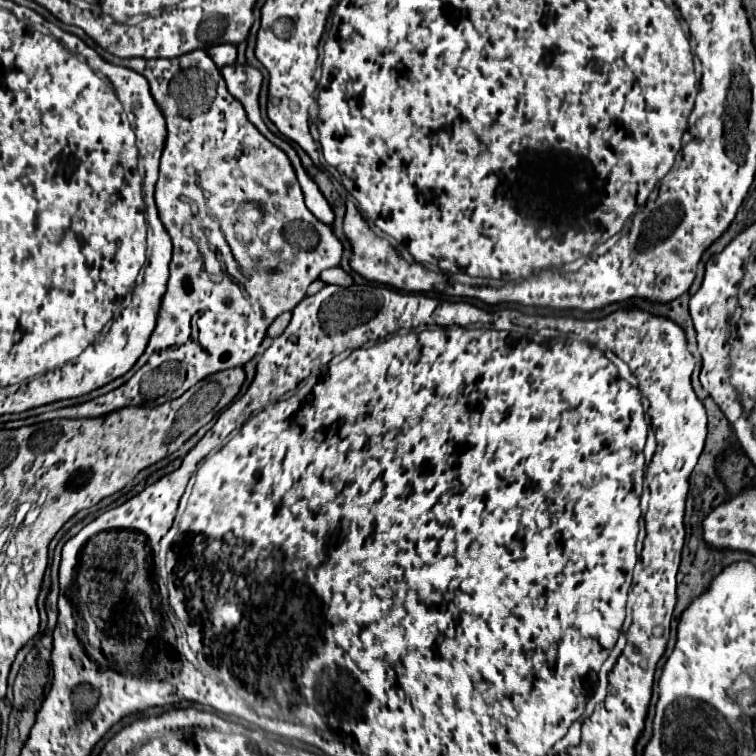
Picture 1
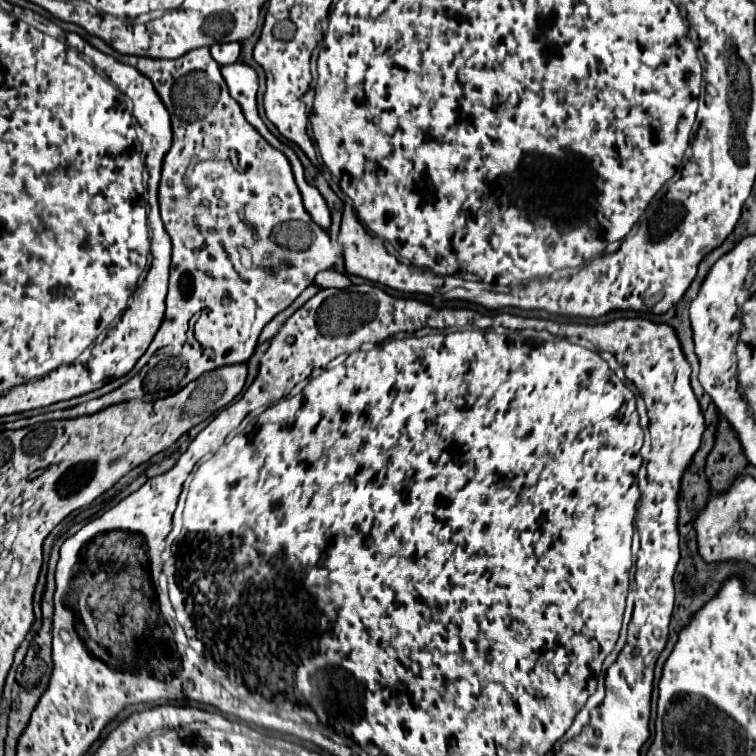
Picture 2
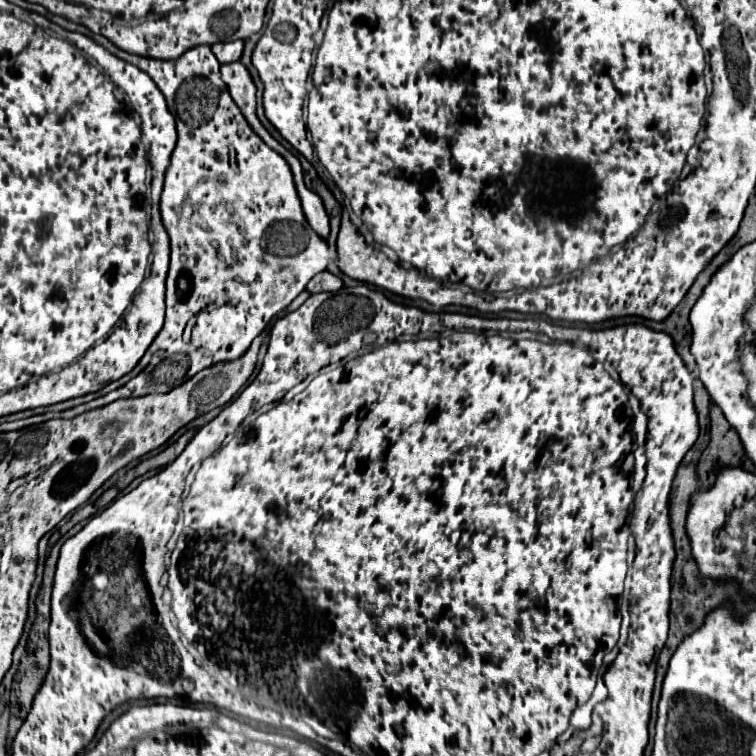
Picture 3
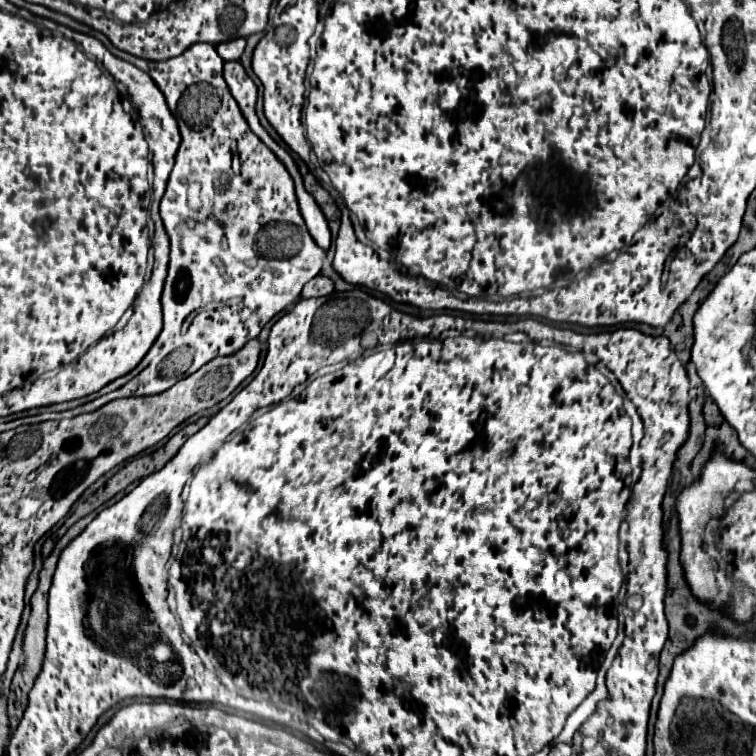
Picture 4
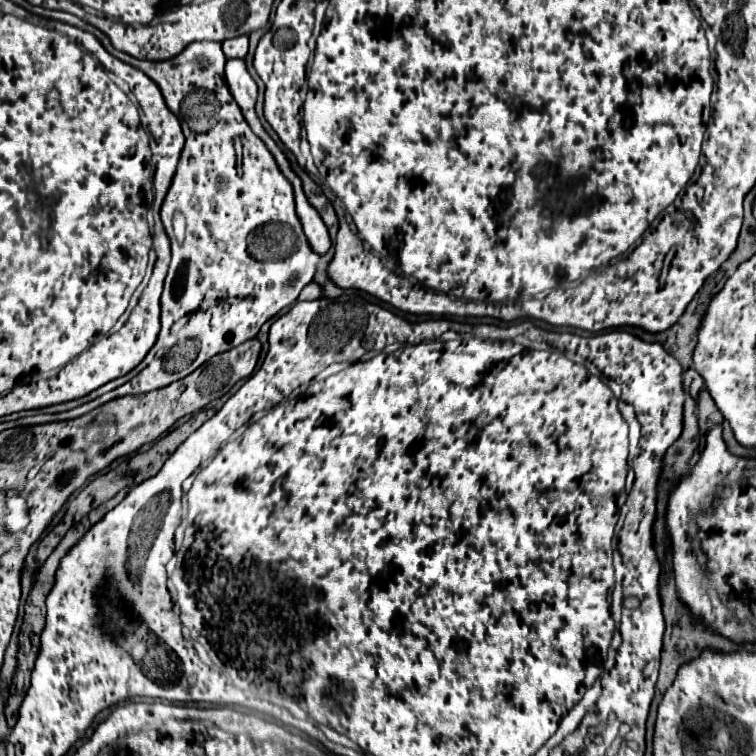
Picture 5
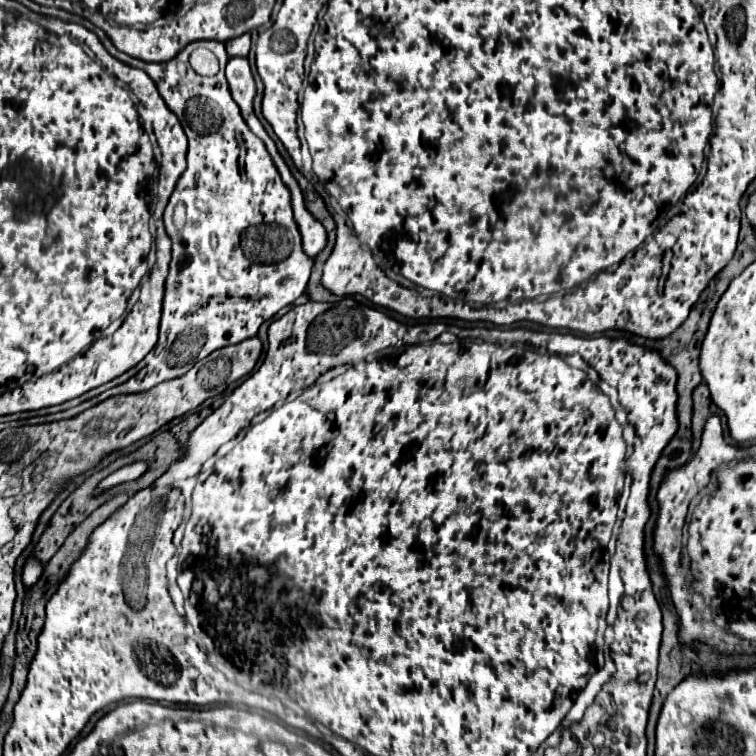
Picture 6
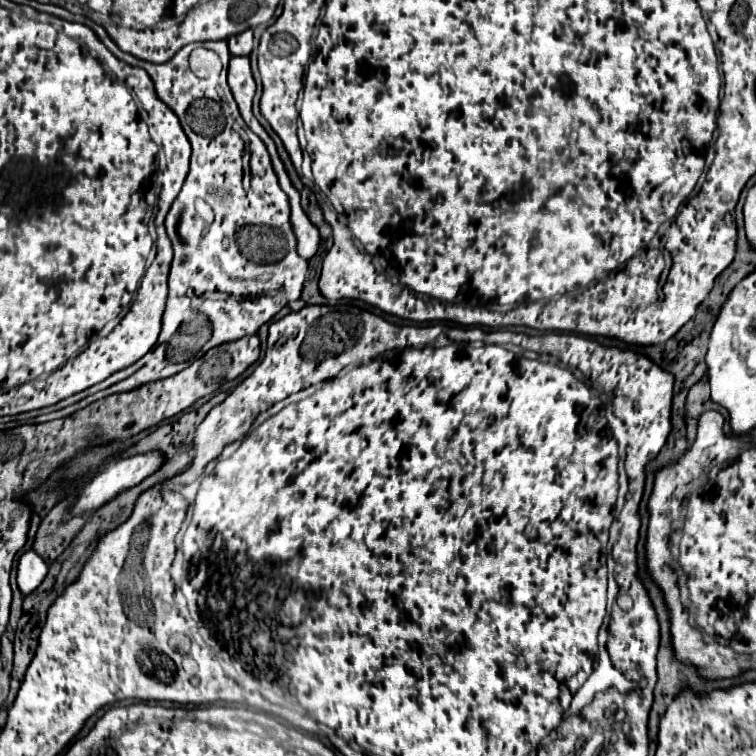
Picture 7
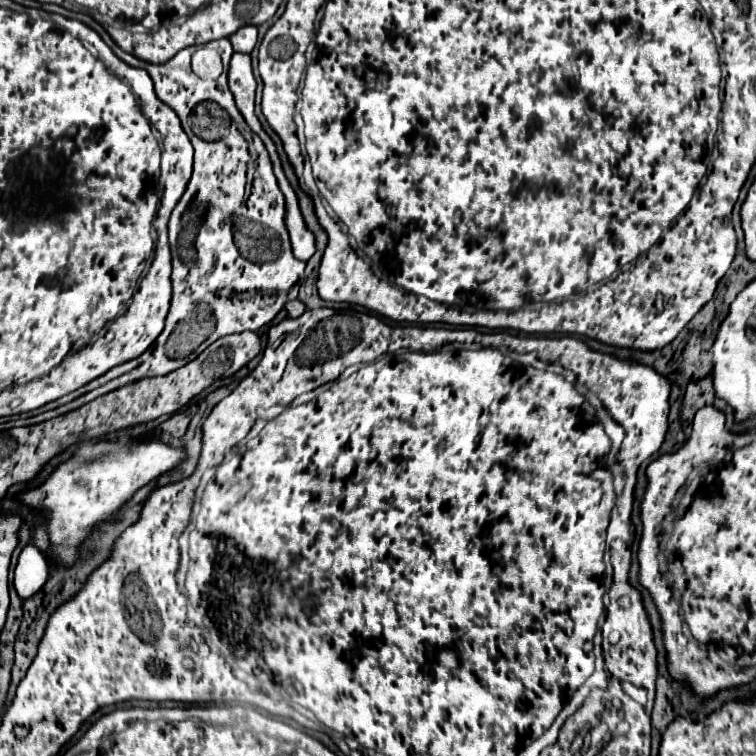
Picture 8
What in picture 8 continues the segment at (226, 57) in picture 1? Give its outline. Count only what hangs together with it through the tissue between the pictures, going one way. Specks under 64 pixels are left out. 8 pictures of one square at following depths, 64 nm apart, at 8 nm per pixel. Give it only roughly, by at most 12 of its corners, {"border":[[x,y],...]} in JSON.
{"border":[[244,26],[230,36],[234,52],[250,54],[258,28]]}

